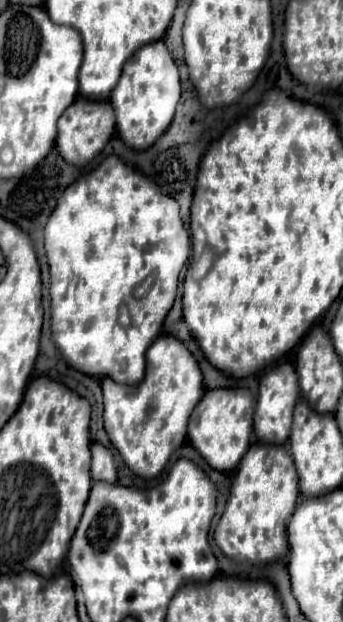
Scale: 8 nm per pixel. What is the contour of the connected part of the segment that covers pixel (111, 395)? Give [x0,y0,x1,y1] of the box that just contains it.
[102,335,206,479]

